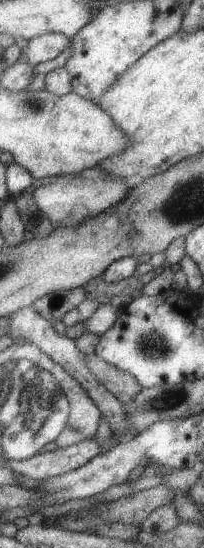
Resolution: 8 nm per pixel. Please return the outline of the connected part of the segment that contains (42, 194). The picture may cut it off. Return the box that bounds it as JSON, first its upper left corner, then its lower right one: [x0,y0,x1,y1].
[31,174,128,227]

